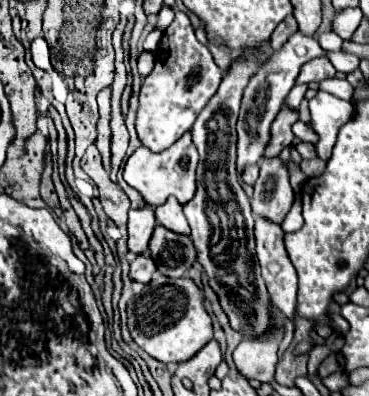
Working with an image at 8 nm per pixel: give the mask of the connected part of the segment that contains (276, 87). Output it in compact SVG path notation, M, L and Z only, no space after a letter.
M297 32L295 36L291 36L287 40L287 44L279 52L275 52L259 68L259 72L249 82L249 88L245 88L245 96L243 96L243 102L241 102L241 114L239 114L239 122L237 122L237 134L239 134L239 140L237 140L237 174L239 174L239 182L245 190L245 194L249 198L253 198L253 186L243 182L243 168L249 166L249 164L257 164L263 158L265 148L269 146L269 140L271 140L271 124L273 124L277 112L281 110L287 94L295 86L295 78L297 78L301 66L305 62L309 62L311 58L317 58L317 56L325 56L325 50L319 46L319 42L311 36Z

